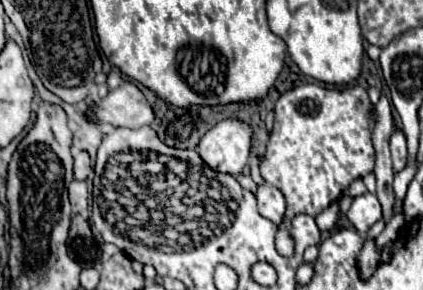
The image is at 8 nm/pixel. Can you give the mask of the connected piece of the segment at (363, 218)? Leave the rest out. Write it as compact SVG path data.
M363 194L353 198L353 204L347 212L349 222L359 234L365 234L377 220L381 220L381 204L375 194Z

